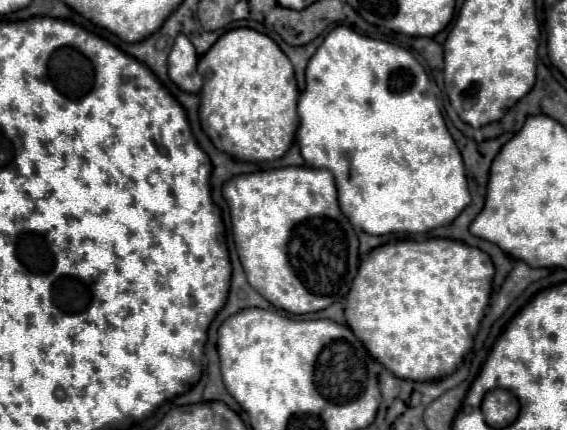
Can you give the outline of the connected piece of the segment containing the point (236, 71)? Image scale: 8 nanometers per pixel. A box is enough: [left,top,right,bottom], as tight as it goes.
[198,28,299,162]

